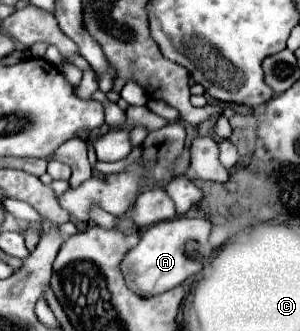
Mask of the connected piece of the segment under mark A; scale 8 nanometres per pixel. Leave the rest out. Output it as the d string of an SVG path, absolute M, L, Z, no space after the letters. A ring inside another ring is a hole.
M176 217L176 219L168 219L168 221L152 225L142 235L140 243L124 257L124 263L122 263L122 269L128 277L132 291L142 297L160 295L176 285L182 285L190 275L200 273L204 265L198 259L188 257L184 245L188 241L196 241L202 247L202 251L206 249L206 253L210 255L212 253L208 243L210 229L212 229L212 223L208 219L188 219L188 217Z

